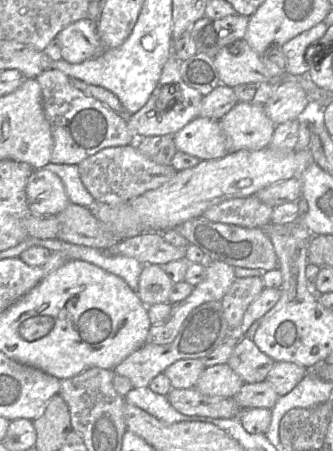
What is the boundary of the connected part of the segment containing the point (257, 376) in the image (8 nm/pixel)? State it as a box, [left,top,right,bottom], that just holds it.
[227,337,275,383]

